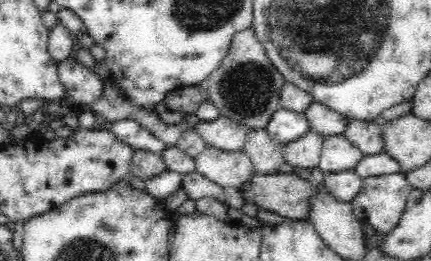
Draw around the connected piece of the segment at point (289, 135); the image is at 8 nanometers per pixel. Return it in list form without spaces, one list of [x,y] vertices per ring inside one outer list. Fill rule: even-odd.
[[[279,108],[270,116],[265,129],[279,144],[287,145],[309,132],[310,124],[304,113]]]

